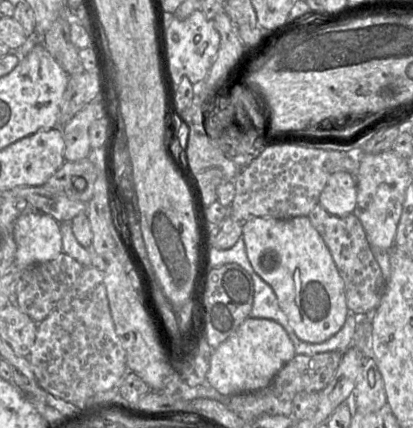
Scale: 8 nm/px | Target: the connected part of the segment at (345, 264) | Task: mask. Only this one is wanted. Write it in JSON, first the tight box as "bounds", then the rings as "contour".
{"bounds":[308,203,387,315],"contour":[[[318,203],[308,214],[308,218],[328,247],[344,281],[349,312],[366,315],[370,310],[376,310],[385,292],[387,281],[358,217],[354,213],[342,217],[331,215]]]}

